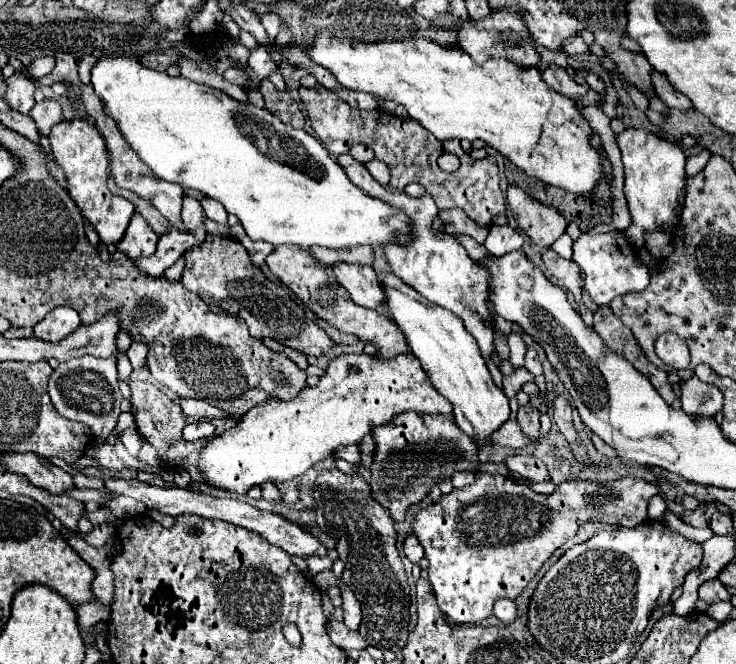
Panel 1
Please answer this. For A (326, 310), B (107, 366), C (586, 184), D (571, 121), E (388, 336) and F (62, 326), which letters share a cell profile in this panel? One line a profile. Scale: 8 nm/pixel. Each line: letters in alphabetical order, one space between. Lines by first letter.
A E
B
C D
F

